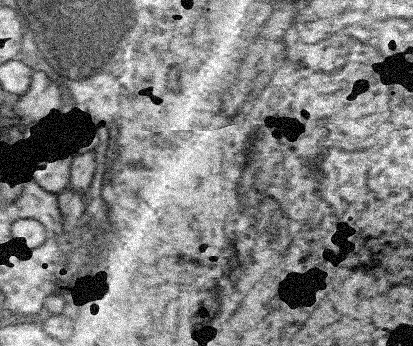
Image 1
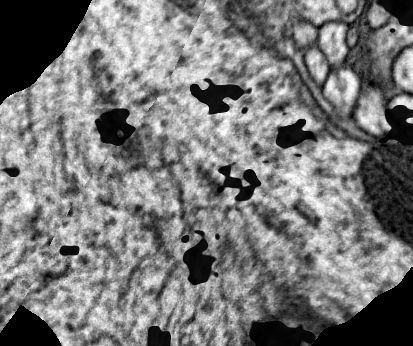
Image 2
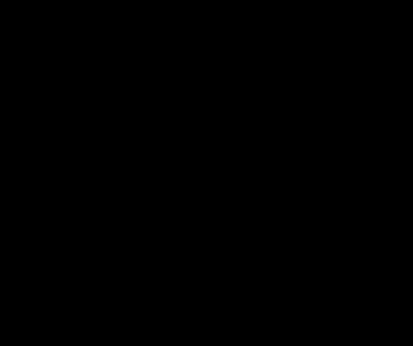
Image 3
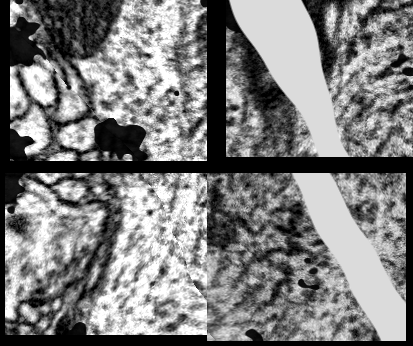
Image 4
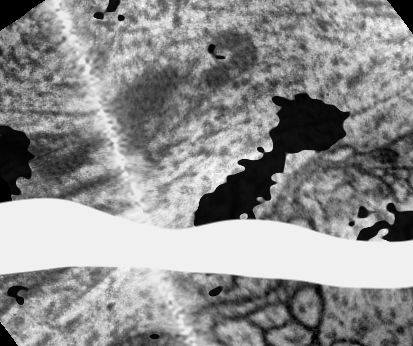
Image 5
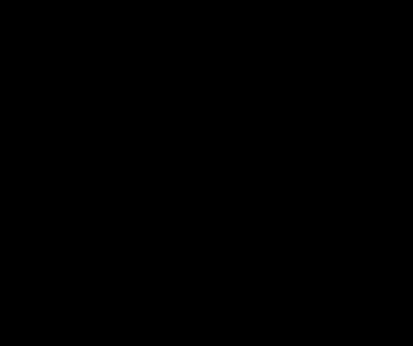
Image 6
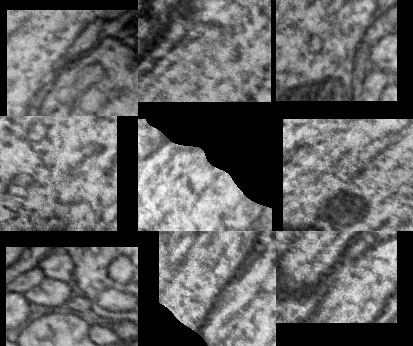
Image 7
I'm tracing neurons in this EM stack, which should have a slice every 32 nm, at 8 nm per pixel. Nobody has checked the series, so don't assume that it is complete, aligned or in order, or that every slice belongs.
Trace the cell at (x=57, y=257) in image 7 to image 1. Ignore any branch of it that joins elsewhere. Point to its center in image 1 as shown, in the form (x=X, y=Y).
(x=71, y=206)

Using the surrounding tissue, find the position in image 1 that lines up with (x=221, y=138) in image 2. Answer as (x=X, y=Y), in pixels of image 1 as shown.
(x=206, y=162)

